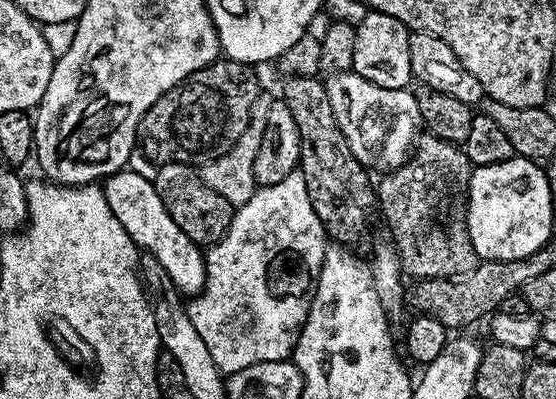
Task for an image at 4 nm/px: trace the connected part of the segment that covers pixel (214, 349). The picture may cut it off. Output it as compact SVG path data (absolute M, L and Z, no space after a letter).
M299 172L287 176L287 180L279 180L279 184L271 184L270 186L258 188L251 196L251 200L247 200L247 204L236 207L230 230L218 242L212 243L204 251L205 288L201 291L196 301L194 301L198 302L194 306L190 305L188 307L189 315L193 317L193 321L197 324L199 336L203 336L203 340L209 343L209 351L217 363L226 364L225 362L235 362L234 364L247 366L259 364L260 361L292 359L293 349L297 347L301 329L305 326L307 316L311 312L311 304L317 291L317 281L321 275L321 268L325 264L326 245L327 235L325 226L319 220L319 216L315 216L315 208L311 208L311 196L307 196L307 180L303 180L303 176Z

